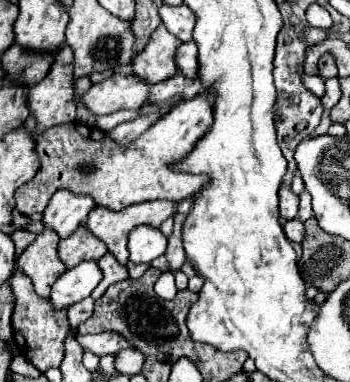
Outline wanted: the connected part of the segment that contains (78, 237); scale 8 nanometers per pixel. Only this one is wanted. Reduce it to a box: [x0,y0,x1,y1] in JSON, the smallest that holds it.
[57,226,105,270]

